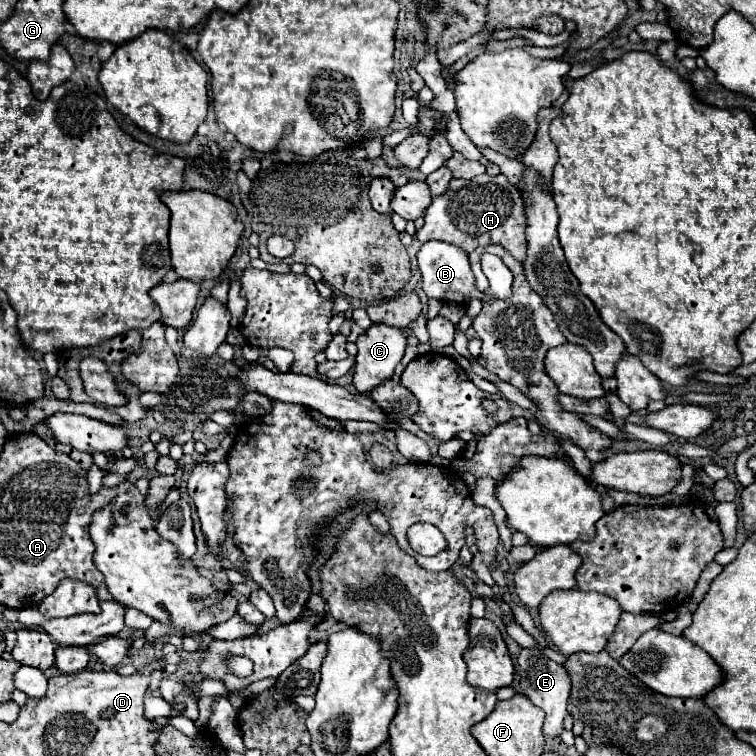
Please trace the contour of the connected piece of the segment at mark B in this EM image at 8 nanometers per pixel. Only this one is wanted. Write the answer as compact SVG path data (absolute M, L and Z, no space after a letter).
M428 241L418 251L418 267L422 273L422 289L428 297L436 297L440 301L450 301L458 305L466 305L470 297L478 295L478 299L484 297L482 291L478 291L474 273L468 263L468 253L456 245L448 245L442 241Z

